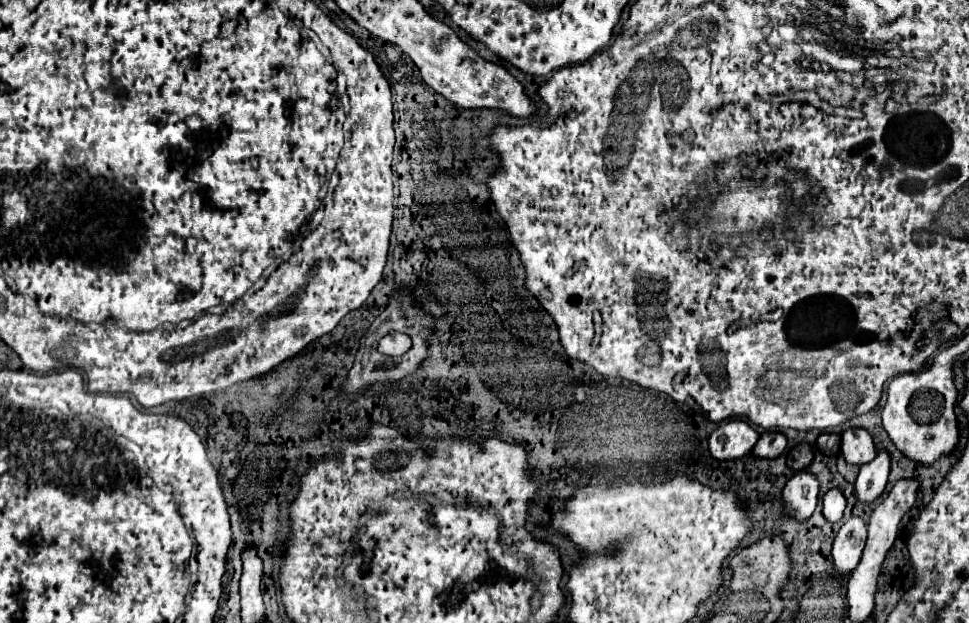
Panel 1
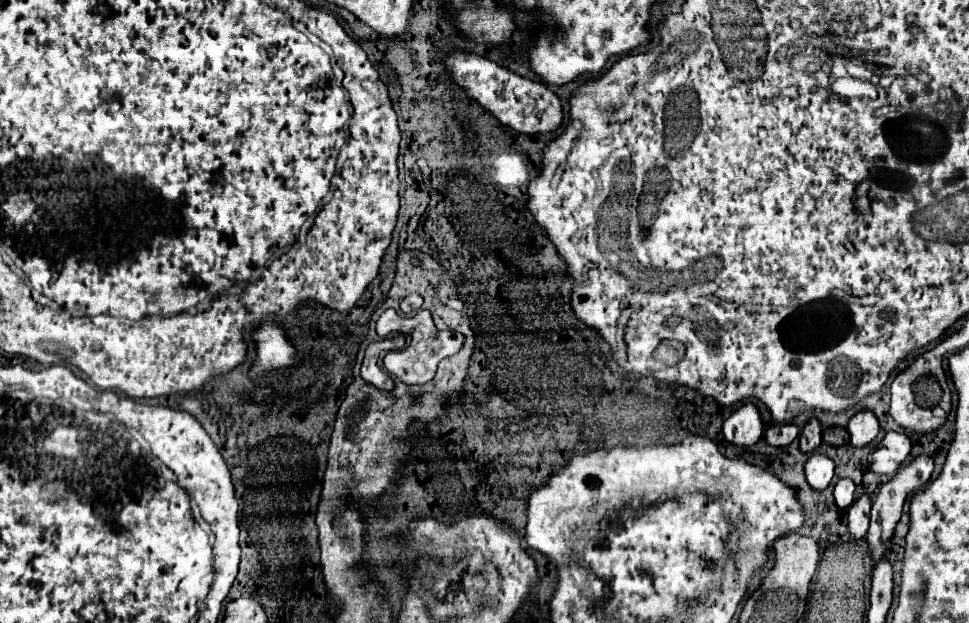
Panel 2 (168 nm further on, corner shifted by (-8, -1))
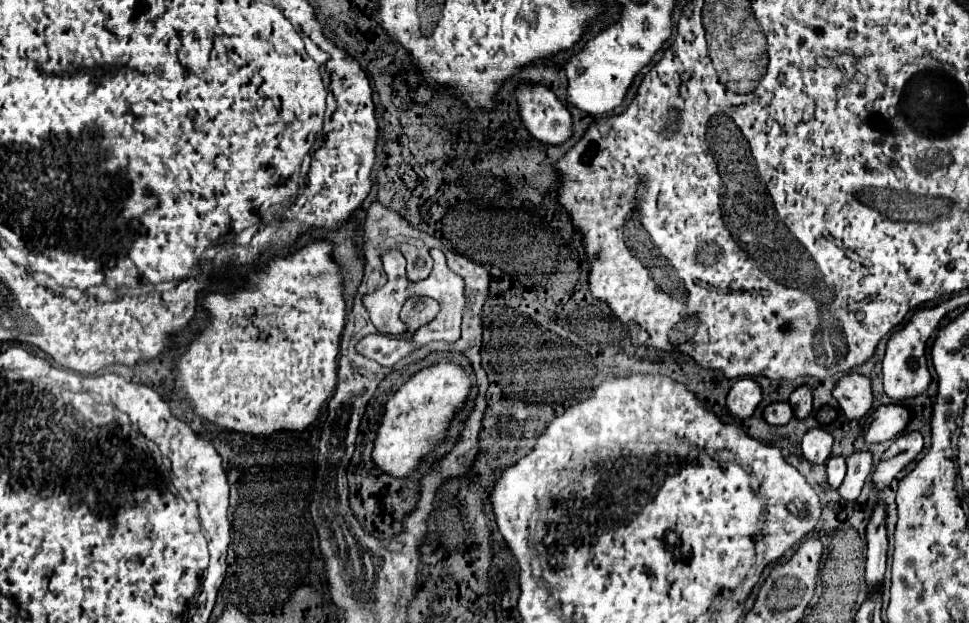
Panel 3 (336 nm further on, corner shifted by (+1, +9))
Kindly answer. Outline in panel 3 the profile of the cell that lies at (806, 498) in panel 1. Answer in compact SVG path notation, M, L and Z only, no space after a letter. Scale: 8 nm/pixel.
M811 428L803 436L803 456L813 464L825 464L831 454L833 436L827 428Z

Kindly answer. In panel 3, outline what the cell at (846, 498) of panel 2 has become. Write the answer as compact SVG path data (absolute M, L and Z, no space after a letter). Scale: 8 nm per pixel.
M831 456L827 462L827 480L833 488L839 488L845 478L845 458L843 456Z

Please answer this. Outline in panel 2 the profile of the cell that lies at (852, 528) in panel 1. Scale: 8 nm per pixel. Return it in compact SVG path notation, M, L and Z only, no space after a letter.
M862 496L848 508L848 530L850 538L860 542L868 532L868 514L870 514L870 498Z

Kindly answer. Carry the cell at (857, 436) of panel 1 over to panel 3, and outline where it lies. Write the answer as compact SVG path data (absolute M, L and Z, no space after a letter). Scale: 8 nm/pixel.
M845 374L833 388L833 396L849 420L859 420L871 410L871 380L861 374Z

